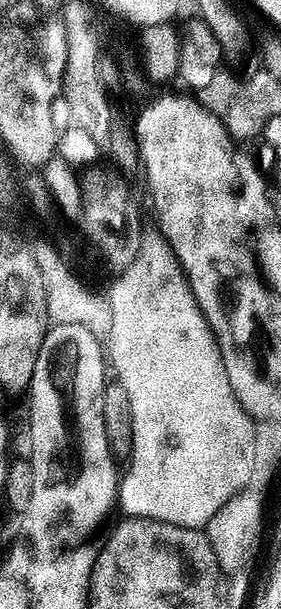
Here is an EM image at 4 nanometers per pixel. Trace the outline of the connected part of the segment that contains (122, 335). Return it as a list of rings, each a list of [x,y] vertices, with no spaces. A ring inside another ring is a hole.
[[[155,234],[156,236],[145,235],[140,241],[140,248],[142,250],[140,261],[136,261],[136,267],[132,272],[128,272],[128,276],[125,276],[124,283],[116,284],[115,292],[112,292],[112,302],[115,305],[115,319],[116,328],[113,328],[112,339],[112,353],[115,353],[116,362],[119,365],[120,374],[124,378],[124,382],[128,386],[128,390],[132,393],[133,411],[136,411],[136,467],[131,467],[123,475],[123,478],[118,484],[118,508],[125,517],[128,518],[143,518],[145,520],[161,520],[167,524],[173,524],[174,526],[182,526],[183,528],[195,528],[197,530],[203,529],[210,522],[210,518],[214,518],[214,514],[218,514],[218,510],[224,505],[224,503],[231,498],[231,496],[237,496],[239,493],[236,488],[240,487],[248,477],[249,467],[252,465],[253,459],[253,442],[252,442],[252,422],[253,417],[249,416],[248,411],[240,405],[238,398],[234,394],[234,390],[230,386],[230,378],[226,378],[226,366],[224,365],[224,359],[220,353],[220,348],[216,345],[216,335],[212,332],[212,327],[208,324],[208,319],[202,314],[202,310],[198,306],[198,302],[194,298],[191,286],[188,285],[188,275],[184,272],[184,267],[180,265],[180,259],[177,256],[175,249],[171,247],[168,240],[163,235]]]

